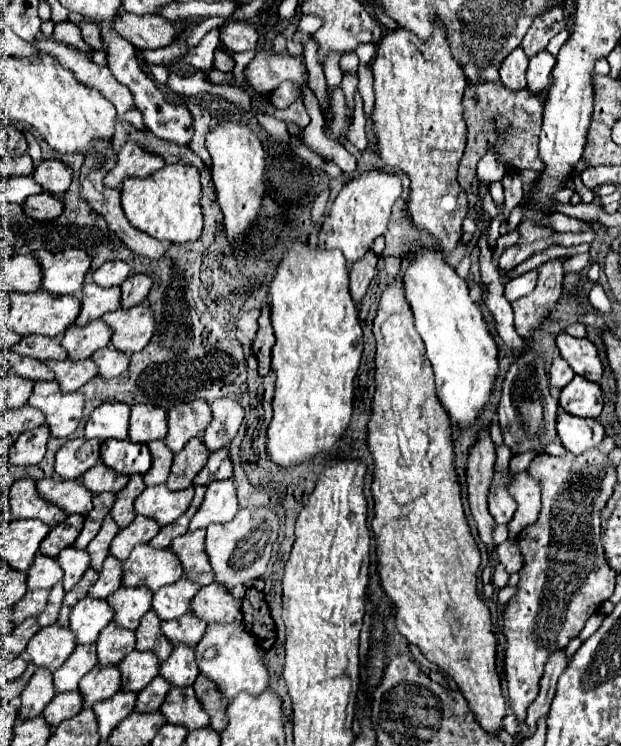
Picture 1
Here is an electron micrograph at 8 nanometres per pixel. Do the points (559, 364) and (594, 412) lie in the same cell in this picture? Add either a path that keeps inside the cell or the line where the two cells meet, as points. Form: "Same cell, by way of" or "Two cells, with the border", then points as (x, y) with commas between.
Two cells, with the border (561, 389), (564, 388), (564, 386), (567, 386), (570, 382), (572, 382), (574, 376), (577, 375)

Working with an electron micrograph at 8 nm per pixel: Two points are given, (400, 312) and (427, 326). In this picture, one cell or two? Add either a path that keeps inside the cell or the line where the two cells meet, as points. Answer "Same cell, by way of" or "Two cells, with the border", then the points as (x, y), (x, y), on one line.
Two cells, with the border (413, 259), (412, 265), (405, 269), (404, 290), (414, 315), (416, 330), (424, 341), (425, 355), (432, 365), (435, 380)

